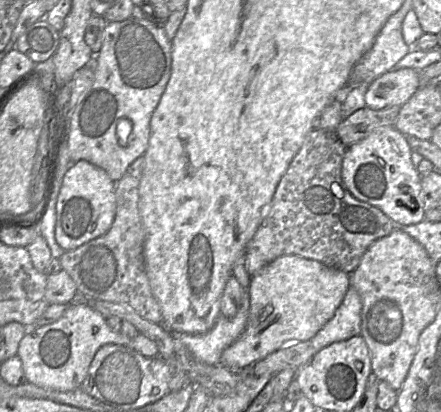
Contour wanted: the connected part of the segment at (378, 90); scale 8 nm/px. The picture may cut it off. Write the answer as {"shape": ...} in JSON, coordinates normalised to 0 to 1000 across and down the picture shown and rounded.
{"shape":[[[889,167],[832,206],[828,252],[848,267],[916,255],[950,214],[950,172]]]}

